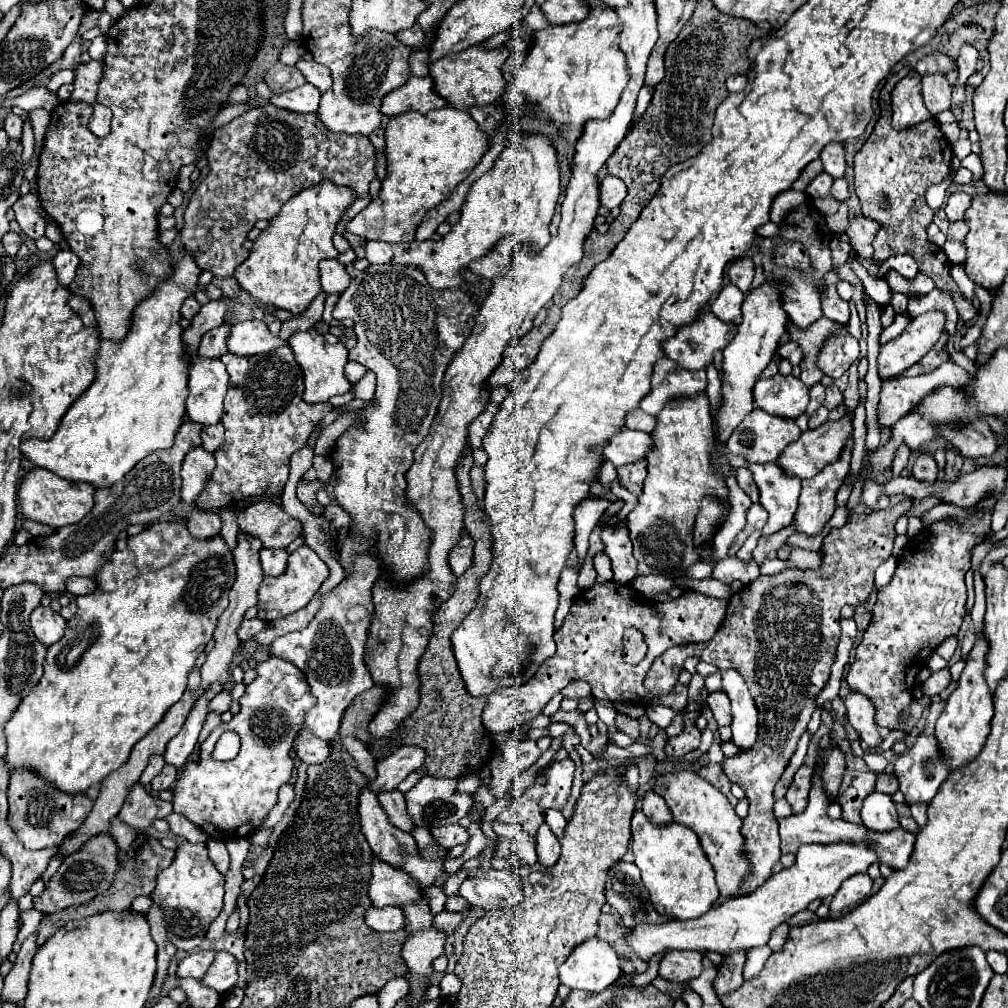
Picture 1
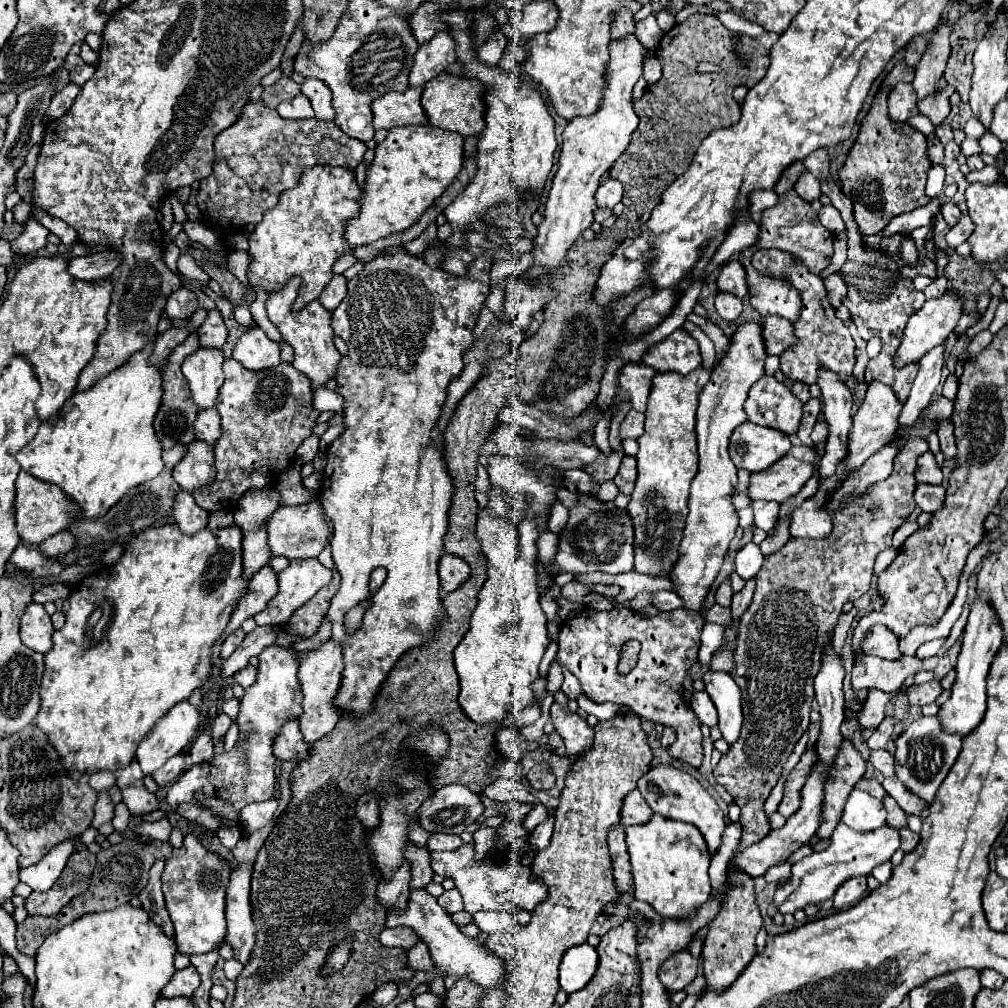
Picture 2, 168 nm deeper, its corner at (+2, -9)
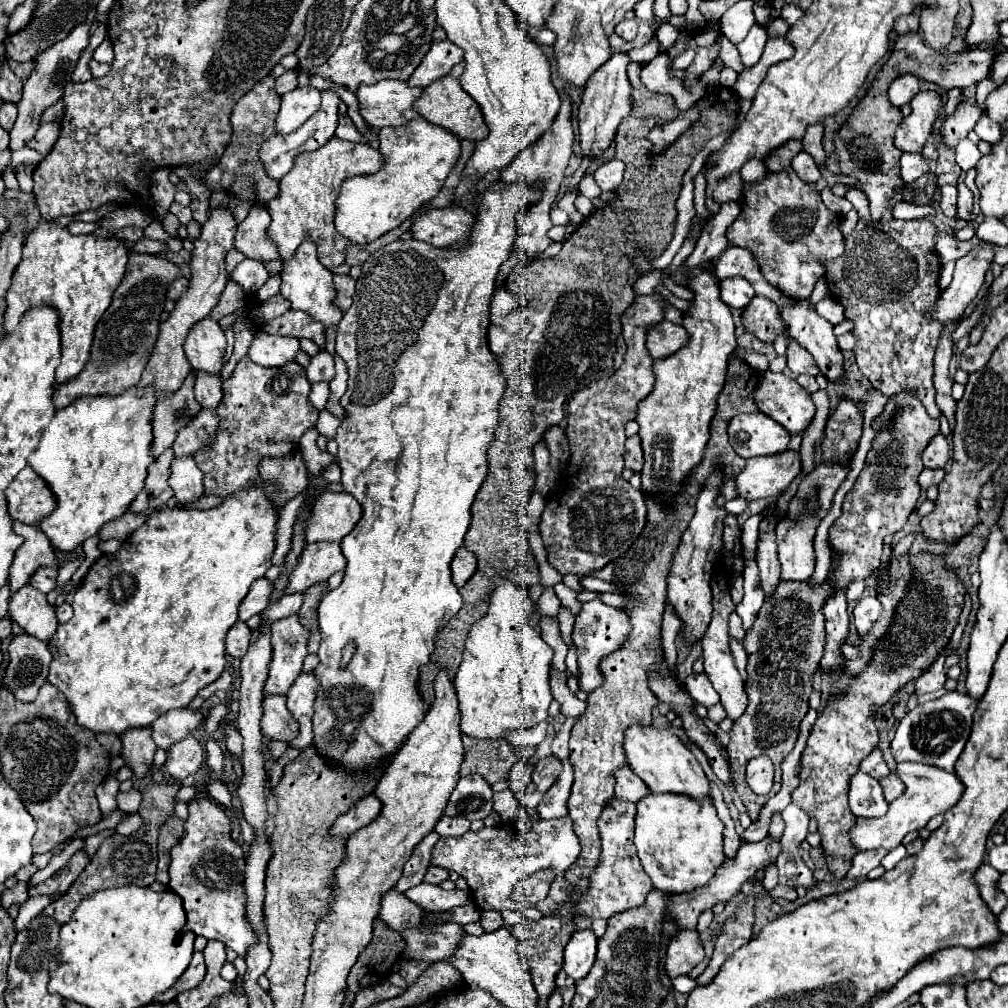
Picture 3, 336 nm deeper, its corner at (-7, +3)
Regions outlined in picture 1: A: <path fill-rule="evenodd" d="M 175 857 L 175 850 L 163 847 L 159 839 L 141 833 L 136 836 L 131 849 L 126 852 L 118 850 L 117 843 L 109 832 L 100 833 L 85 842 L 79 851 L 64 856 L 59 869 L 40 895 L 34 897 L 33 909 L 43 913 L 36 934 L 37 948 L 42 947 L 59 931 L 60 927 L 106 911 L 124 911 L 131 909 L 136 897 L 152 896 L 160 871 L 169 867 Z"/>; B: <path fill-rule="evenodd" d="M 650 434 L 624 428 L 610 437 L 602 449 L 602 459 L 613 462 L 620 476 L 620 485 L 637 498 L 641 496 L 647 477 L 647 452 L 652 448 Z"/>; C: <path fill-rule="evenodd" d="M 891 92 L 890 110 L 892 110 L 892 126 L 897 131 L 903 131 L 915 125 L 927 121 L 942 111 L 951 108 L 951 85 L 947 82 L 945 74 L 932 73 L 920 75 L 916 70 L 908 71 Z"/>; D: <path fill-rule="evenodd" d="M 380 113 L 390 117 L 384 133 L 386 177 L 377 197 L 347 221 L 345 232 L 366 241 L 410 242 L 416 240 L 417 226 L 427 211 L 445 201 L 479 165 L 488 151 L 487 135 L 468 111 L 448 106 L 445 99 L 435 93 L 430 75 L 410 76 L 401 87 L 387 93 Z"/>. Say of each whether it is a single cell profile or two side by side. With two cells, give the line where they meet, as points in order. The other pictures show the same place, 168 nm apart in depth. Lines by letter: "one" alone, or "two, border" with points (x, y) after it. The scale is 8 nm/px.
A: two, border (118, 850), (117, 867), (110, 885), (105, 890), (89, 902), (69, 905), (44, 914)
B: two, border (645, 460), (639, 459), (616, 468)
C: two, border (922, 76), (920, 78), (920, 94), (924, 106), (933, 116)
D: two, border (446, 105), (440, 108), (433, 108), (424, 113), (416, 110), (407, 110), (390, 117)

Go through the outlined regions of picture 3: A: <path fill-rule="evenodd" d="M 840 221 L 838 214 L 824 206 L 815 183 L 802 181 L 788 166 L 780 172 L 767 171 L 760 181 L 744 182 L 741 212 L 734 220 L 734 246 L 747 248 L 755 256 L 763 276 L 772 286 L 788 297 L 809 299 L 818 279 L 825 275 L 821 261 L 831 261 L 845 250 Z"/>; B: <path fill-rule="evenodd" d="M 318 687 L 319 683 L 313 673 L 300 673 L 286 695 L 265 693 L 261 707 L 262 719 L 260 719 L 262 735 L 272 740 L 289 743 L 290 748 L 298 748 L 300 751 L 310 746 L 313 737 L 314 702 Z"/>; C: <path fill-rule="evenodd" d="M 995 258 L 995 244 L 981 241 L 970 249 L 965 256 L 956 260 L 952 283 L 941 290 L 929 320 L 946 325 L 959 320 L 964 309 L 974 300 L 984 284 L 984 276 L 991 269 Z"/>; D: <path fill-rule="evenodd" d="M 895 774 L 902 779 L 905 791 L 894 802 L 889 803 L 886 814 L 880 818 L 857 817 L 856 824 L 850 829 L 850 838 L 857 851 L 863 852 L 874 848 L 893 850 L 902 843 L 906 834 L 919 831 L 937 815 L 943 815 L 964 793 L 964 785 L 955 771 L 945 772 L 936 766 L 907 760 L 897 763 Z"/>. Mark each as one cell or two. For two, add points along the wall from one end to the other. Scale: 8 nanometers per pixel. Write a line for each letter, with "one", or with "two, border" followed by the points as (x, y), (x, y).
A: one
B: two, border (285, 695), (286, 710), (298, 726), (297, 735), (288, 742)
C: one
D: one

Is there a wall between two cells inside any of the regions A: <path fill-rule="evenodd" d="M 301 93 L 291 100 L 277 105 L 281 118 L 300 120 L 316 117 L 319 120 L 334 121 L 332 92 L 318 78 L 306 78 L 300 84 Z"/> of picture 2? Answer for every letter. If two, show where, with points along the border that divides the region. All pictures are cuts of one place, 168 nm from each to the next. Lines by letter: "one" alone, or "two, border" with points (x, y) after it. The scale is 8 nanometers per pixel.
A: two, border (301, 93), (309, 100), (315, 116)

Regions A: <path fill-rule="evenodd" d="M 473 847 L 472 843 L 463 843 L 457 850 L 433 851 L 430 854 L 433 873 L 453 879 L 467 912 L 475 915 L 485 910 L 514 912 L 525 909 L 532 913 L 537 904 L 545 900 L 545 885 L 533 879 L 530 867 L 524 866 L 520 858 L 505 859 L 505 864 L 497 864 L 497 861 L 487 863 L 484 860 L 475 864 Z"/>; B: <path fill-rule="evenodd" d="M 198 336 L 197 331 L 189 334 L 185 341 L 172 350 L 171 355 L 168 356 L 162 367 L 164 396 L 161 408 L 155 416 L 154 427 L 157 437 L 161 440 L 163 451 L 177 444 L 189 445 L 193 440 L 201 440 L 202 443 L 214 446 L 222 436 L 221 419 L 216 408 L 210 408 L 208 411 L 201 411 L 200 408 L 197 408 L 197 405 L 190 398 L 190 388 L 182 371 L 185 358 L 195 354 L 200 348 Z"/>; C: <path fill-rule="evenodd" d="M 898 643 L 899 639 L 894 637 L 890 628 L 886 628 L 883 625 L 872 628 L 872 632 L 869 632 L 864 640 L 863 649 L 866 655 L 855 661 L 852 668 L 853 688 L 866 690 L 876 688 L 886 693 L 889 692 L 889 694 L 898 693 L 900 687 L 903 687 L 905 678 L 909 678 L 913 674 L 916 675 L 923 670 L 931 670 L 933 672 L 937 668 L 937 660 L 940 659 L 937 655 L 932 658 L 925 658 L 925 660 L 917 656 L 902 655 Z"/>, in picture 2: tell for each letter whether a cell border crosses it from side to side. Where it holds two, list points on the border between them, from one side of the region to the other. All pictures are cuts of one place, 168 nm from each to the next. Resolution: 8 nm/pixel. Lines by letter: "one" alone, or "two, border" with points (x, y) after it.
A: one
B: two, border (199, 408), (193, 422), (193, 432), (196, 439)
C: two, border (866, 655), (878, 655), (886, 659), (896, 659), (902, 656)

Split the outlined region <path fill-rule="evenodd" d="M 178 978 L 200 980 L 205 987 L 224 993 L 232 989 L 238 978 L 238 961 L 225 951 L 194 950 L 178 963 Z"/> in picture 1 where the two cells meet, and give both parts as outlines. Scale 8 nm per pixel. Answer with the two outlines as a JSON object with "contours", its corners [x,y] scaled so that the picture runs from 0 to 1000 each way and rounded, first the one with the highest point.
{"contours":[[[[192,942],[187,945],[186,949],[177,955],[176,969],[199,972],[205,961],[211,956],[213,947],[214,944],[211,942]]],[[[223,943],[214,944],[211,956],[205,961],[198,975],[220,986],[234,977],[233,974],[236,973],[235,958],[236,953],[231,947]]]]}

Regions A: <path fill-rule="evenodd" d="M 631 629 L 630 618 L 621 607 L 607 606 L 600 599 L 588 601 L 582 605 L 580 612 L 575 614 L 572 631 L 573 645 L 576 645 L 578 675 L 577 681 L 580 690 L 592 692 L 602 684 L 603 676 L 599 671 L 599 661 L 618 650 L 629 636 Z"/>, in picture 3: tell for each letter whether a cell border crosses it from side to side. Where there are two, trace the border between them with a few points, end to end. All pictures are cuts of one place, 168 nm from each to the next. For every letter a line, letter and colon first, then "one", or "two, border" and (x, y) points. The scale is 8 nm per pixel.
A: one

